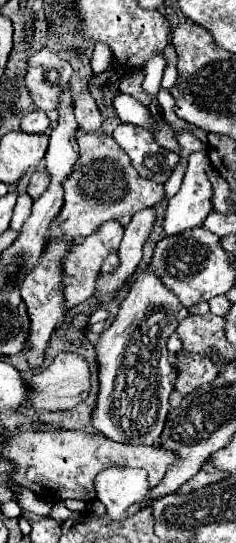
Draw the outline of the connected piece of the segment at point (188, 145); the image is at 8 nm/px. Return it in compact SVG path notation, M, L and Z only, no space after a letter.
M185 133L181 135L181 137L177 137L177 141L179 141L179 145L181 145L181 149L185 151L185 153L193 153L193 151L203 151L203 149L207 149L207 145L203 147L203 143L199 143L195 137L191 137L189 133L187 133L187 137L185 137Z

